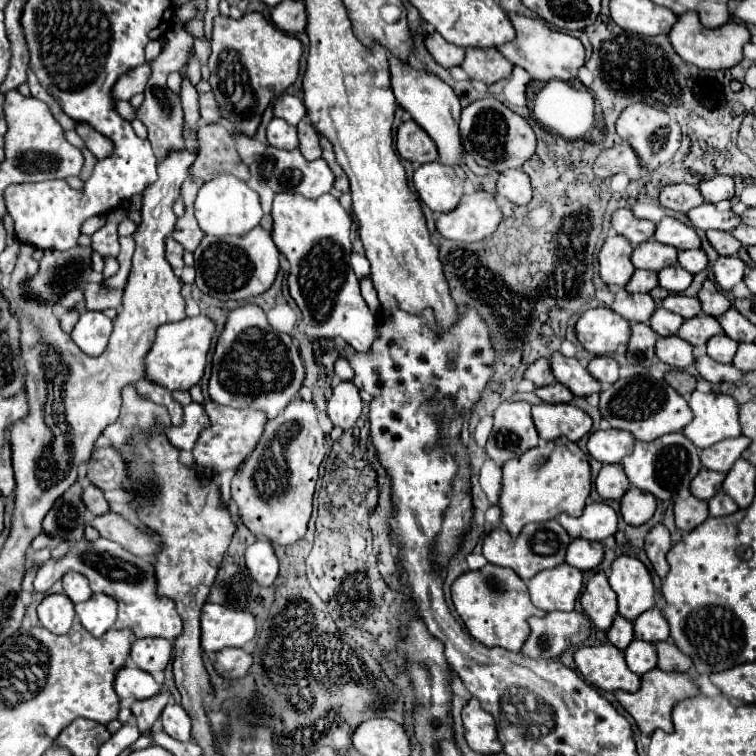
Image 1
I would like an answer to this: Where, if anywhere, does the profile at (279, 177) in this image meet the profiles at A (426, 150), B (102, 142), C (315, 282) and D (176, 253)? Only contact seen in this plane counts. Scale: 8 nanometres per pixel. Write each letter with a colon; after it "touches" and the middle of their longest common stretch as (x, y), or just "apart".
A: apart
B: apart
C: touches (302, 194)
D: apart

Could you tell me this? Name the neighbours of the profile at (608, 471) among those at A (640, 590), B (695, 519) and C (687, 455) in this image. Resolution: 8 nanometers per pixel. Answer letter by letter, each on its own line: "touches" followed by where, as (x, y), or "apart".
A: apart
B: apart
C: touches (626, 474)

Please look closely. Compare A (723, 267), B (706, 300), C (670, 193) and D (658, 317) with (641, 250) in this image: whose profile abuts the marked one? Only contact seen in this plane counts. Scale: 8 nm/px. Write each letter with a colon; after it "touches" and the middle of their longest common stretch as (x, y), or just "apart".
A: apart
B: apart
C: apart
D: apart

